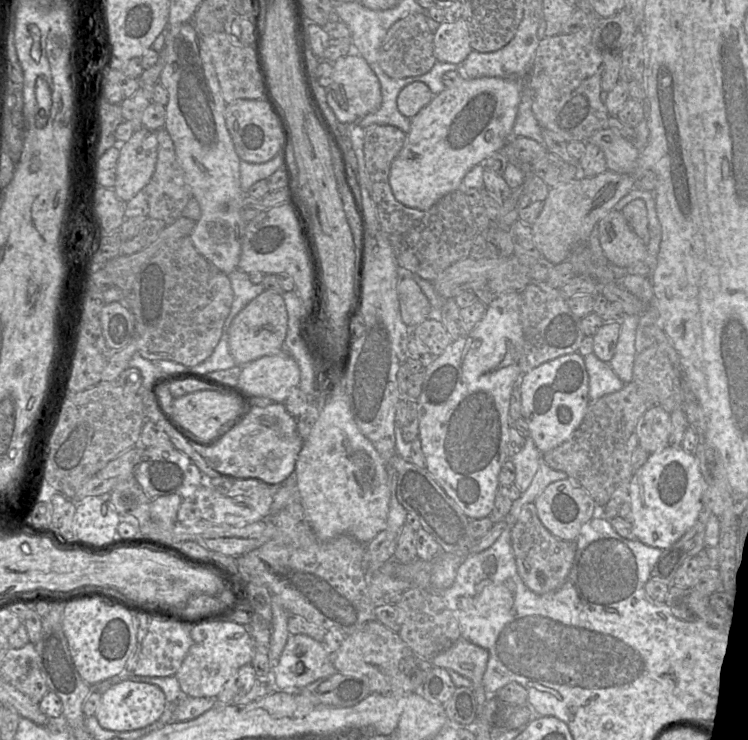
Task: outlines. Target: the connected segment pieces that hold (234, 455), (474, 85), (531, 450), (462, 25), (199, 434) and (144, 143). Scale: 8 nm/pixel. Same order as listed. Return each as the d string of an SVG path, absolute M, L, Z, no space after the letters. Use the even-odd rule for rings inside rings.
M272 403L265 407L253 406L246 418L229 431L215 446L194 443L194 450L199 453L207 464L222 476L239 479L258 479L267 484L283 483L295 471L295 465L302 449L303 439L297 430L297 421L280 403Z
M482 77L463 79L460 84L447 87L411 118L410 130L403 147L392 161L389 183L395 198L405 206L430 209L451 191L459 189L467 172L499 151L512 136L525 79Z
M528 436L523 448L511 458L515 467L514 485L521 493L529 487L539 465L542 461L542 453L538 450L534 440Z
M464 19L440 23L434 32L434 54L437 61L460 65L470 52L470 35Z
M199 389L174 399L173 416L195 437L208 440L238 410L238 401L211 389Z
M138 127L131 138L119 144L116 179L113 190L127 202L150 181L157 161L157 131Z

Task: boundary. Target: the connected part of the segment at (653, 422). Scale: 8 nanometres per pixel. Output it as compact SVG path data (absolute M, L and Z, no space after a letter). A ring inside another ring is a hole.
M654 406L647 410L637 425L639 445L649 455L669 446L670 433L670 413L661 406Z

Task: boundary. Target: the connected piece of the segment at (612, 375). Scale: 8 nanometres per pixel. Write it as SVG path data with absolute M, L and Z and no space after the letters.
M594 353L584 356L584 362L589 376L590 403L625 386L609 363L601 361Z

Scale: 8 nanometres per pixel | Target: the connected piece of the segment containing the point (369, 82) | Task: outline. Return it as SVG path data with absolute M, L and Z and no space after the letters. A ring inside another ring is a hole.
M352 52L337 59L332 64L332 82L327 87L327 102L337 119L343 124L358 122L369 113L378 110L382 104L382 93L379 79L360 55Z

